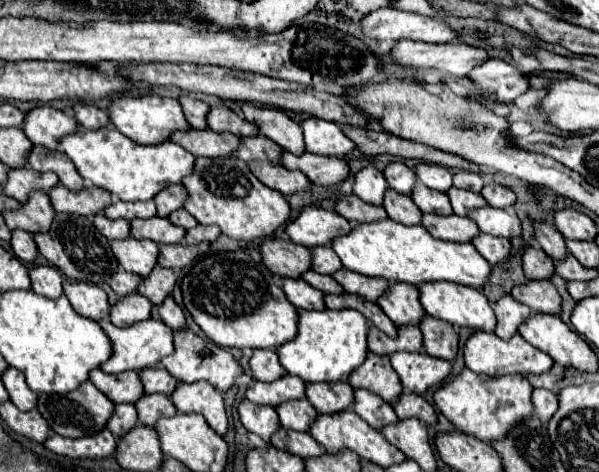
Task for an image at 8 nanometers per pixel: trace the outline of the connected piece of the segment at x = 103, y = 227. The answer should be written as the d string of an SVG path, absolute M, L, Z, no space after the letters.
M98 213L98 215L94 215L94 225L96 225L96 229L104 235L104 237L108 237L108 239L130 239L132 235L130 235L130 223L128 221L124 221L124 219L118 219L118 221L112 221L112 219L108 219L108 217L104 217L102 213Z

